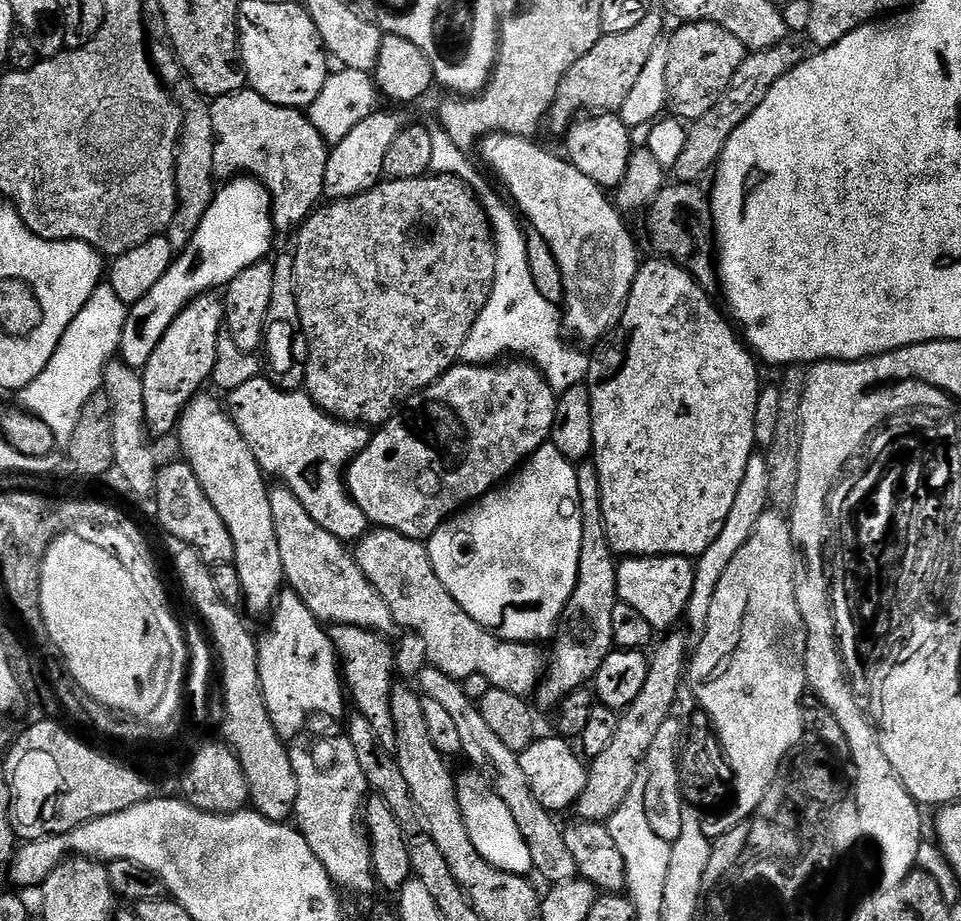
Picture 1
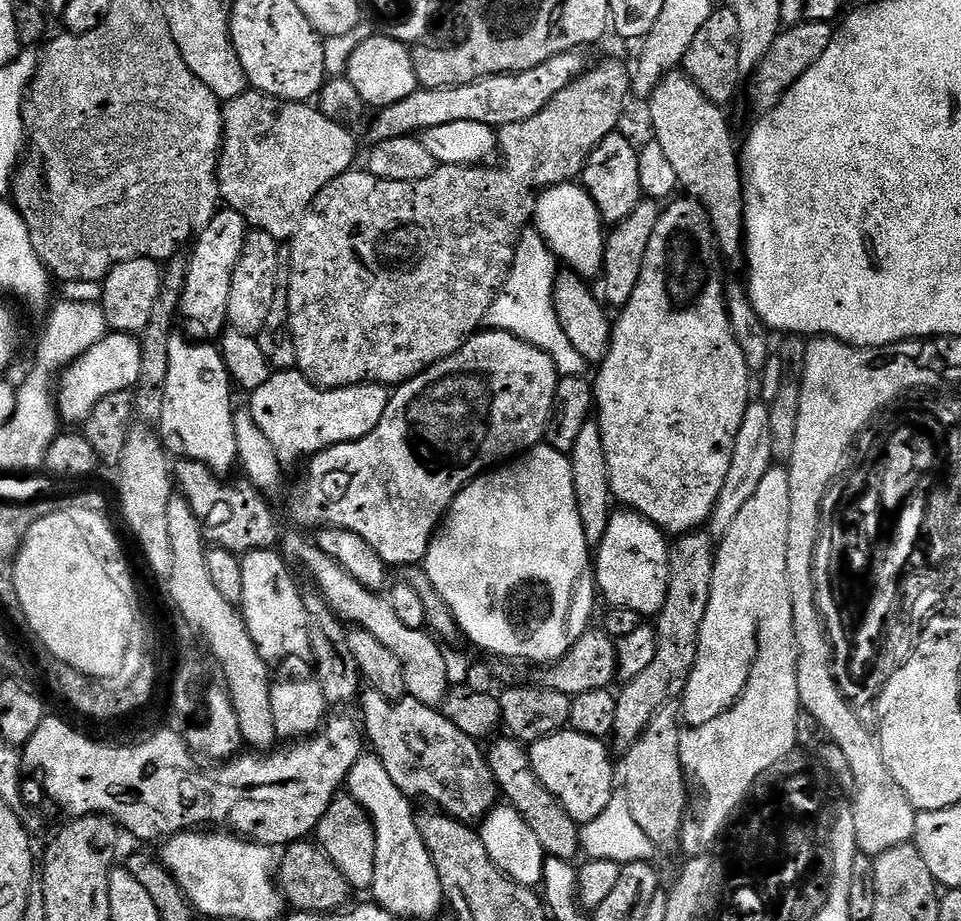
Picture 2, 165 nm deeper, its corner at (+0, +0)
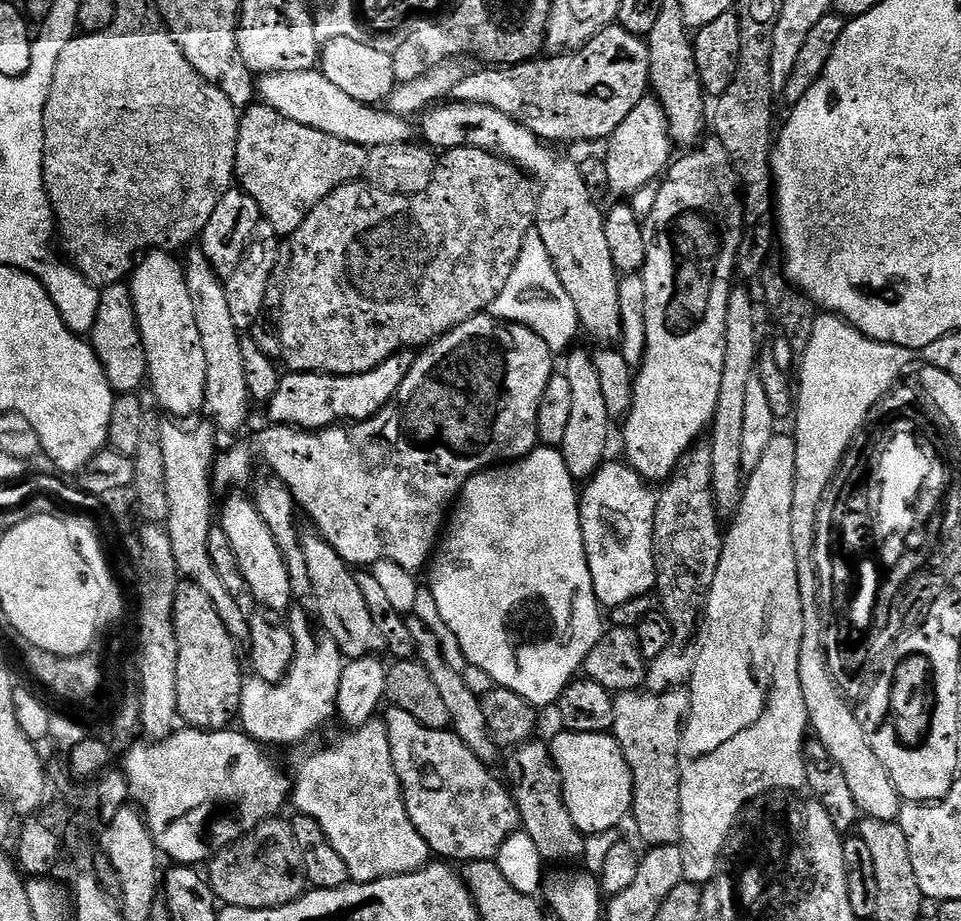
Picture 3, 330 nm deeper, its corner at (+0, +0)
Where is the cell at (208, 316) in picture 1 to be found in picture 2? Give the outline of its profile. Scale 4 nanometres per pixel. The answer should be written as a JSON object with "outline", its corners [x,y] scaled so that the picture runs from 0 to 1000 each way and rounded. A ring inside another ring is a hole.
{"outline":[[[236,224],[226,228],[219,242],[208,249],[206,260],[199,266],[200,276],[198,275],[196,282],[196,296],[191,317],[188,319],[185,342],[188,349],[191,346],[190,359],[197,366],[225,367],[232,362],[237,352],[239,306],[243,298],[243,289],[248,289],[248,280],[252,276],[252,267],[256,263],[259,251],[252,232]]]}

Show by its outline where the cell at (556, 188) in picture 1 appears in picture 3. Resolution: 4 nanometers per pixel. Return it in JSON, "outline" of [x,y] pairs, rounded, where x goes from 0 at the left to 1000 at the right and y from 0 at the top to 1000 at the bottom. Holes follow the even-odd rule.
{"outline":[[[332,76],[323,78],[280,78],[272,81],[268,87],[268,104],[279,116],[289,119],[289,124],[293,124],[298,130],[305,130],[314,137],[323,137],[327,141],[335,141],[359,157],[376,156],[376,162],[382,163],[393,159],[422,156],[430,151],[429,139],[425,136],[428,134],[421,127],[412,126],[395,115],[373,111],[373,106],[364,106],[364,102],[360,102],[352,93],[348,93],[348,89],[343,89],[343,85],[339,85],[337,79]]]}

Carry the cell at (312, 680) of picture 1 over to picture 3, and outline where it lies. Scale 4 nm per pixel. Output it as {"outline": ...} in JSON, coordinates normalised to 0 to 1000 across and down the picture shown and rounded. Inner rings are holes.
{"outline":[[[241,536],[233,547],[233,553],[228,553],[227,569],[235,575],[235,584],[239,584],[239,594],[243,596],[243,606],[248,606],[248,619],[252,619],[254,637],[257,646],[267,651],[267,657],[279,660],[283,664],[299,666],[305,659],[306,648],[302,641],[302,623],[298,623],[298,610],[293,610],[293,597],[289,597],[289,588],[285,588],[285,580],[273,567],[273,558],[268,558],[265,546],[257,537]]]}

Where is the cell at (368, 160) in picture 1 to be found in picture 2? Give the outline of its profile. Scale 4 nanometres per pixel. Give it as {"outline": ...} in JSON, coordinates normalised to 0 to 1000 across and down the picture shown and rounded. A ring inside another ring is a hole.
{"outline":[[[602,55],[586,56],[564,72],[556,72],[546,78],[534,78],[519,83],[503,83],[488,91],[471,96],[442,96],[418,106],[405,117],[394,118],[387,135],[388,153],[405,152],[415,148],[433,148],[452,137],[464,137],[464,132],[502,132],[519,141],[531,132],[543,132],[556,128],[589,93],[593,93],[610,76],[610,68]]]}

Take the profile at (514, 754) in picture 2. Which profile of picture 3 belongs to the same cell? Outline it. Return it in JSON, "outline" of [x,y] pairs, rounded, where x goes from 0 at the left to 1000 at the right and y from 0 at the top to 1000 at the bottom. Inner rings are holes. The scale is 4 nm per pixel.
{"outline":[[[433,667],[424,670],[427,693],[431,693],[431,701],[433,702],[432,716],[436,717],[439,723],[443,723],[447,736],[452,736],[452,743],[456,745],[456,750],[460,752],[460,758],[462,759],[464,771],[468,774],[475,799],[481,801],[481,806],[485,806],[485,810],[489,810],[491,818],[503,830],[515,831],[518,809],[516,802],[512,800],[510,788],[506,784],[506,775],[504,774],[501,757],[494,756],[486,747],[482,729],[478,724],[476,726],[470,725],[469,719],[462,713],[462,704],[458,700],[457,688],[443,674],[436,673],[435,670],[436,668]]]}

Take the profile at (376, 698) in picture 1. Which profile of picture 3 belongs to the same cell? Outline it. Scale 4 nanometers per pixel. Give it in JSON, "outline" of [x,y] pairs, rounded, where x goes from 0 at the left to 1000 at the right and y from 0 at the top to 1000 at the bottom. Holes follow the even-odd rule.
{"outline":[[[405,768],[403,772],[399,774],[398,781],[406,801],[406,823],[410,823],[410,836],[420,859],[422,884],[427,884],[427,893],[431,893],[431,901],[439,906],[446,926],[462,936],[515,934],[527,910],[533,908],[533,890],[535,895],[539,886],[532,859],[516,848],[513,835],[503,830],[491,818],[489,810],[485,810],[485,806],[475,799],[473,794],[439,788],[439,784],[422,775],[422,771]],[[511,899],[517,899],[517,903],[508,903]]]}

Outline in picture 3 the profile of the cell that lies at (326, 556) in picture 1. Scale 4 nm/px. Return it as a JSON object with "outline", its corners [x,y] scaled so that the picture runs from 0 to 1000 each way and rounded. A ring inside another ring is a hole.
{"outline":[[[204,267],[196,276],[196,282],[190,283],[191,301],[198,315],[198,328],[202,328],[202,350],[206,350],[210,380],[214,384],[212,447],[230,470],[250,469],[258,456],[258,439],[263,438],[256,419],[256,397],[252,394],[252,360],[243,354],[243,345],[239,342],[239,332],[235,329],[234,305],[219,289],[212,270]]]}

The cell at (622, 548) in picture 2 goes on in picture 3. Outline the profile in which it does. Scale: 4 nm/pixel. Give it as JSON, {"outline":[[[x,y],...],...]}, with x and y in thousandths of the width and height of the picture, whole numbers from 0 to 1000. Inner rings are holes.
{"outline":[[[630,502],[621,510],[616,520],[607,527],[602,535],[604,541],[604,566],[606,567],[606,584],[610,593],[610,610],[614,615],[614,628],[618,632],[618,645],[630,661],[637,661],[639,658],[647,658],[647,654],[656,654],[656,649],[673,647],[683,637],[683,611],[681,610],[681,558],[683,557],[683,539],[677,534],[675,522],[669,521],[659,508],[655,508],[652,503],[637,504]]]}

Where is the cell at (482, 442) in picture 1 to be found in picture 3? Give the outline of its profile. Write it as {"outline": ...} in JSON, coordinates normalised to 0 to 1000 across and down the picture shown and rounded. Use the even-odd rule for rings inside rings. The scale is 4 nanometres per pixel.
{"outline":[[[511,341],[494,343],[481,350],[481,354],[477,354],[472,359],[466,360],[457,369],[444,375],[430,390],[429,401],[422,406],[414,428],[393,451],[387,452],[383,456],[362,458],[357,463],[332,467],[303,465],[297,460],[280,459],[279,465],[263,471],[260,482],[246,482],[242,486],[235,488],[234,491],[232,488],[226,494],[221,506],[221,524],[226,531],[253,531],[250,530],[253,526],[258,528],[263,524],[264,514],[267,511],[267,509],[265,510],[266,498],[272,499],[273,503],[279,504],[278,511],[282,516],[293,519],[293,523],[298,523],[298,528],[304,531],[309,553],[315,559],[317,556],[325,564],[324,572],[332,578],[335,585],[343,588],[343,593],[348,593],[348,597],[352,597],[352,602],[360,611],[367,615],[386,615],[399,608],[405,608],[406,610],[414,610],[414,615],[418,615],[418,619],[424,621],[440,622],[446,616],[456,594],[456,587],[459,585],[460,574],[467,564],[468,553],[473,548],[479,533],[483,531],[483,524],[494,512],[499,512],[503,508],[511,508],[521,502],[542,499],[544,495],[549,494],[555,486],[559,485],[560,441],[564,441],[564,428],[568,428],[568,419],[576,407],[574,391],[576,391],[576,383],[568,376],[568,371],[564,371],[564,367],[560,367],[560,363],[556,363],[550,356],[545,356],[542,352],[528,352]]]}

